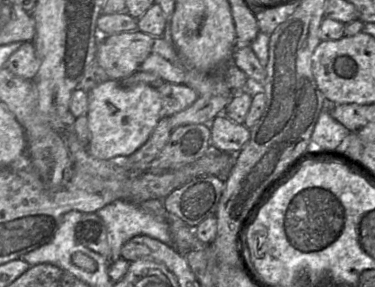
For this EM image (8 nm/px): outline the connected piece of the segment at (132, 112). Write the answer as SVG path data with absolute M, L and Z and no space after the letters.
M109 79L88 92L89 153L102 160L125 159L145 144L162 117L162 99L157 88L148 84L121 86Z

